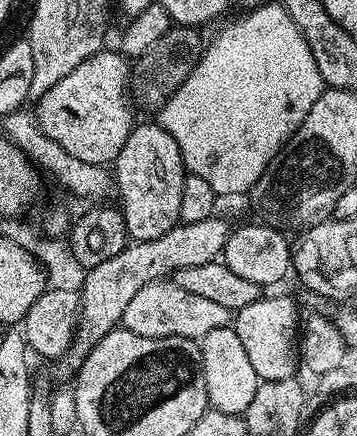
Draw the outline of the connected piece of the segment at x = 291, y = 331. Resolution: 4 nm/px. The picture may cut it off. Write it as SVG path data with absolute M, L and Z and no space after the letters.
M260 296L253 304L234 311L233 325L246 355L249 356L249 364L253 364L253 372L257 372L262 381L296 377L301 366L301 318L299 322L299 310L293 299Z

